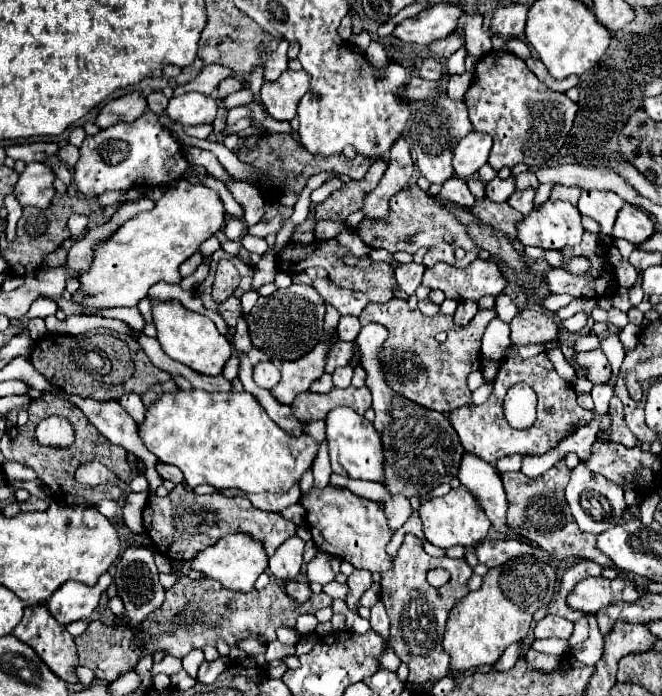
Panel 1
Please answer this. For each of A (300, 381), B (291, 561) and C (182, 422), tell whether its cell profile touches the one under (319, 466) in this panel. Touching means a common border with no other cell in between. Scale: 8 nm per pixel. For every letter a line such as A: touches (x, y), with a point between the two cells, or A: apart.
A: apart
B: apart
C: touches (315, 457)

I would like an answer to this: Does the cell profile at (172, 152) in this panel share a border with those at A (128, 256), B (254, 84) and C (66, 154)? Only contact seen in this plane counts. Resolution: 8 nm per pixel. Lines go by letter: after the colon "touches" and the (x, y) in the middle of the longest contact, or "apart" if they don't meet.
A: touches (175, 181)
B: apart
C: touches (78, 158)

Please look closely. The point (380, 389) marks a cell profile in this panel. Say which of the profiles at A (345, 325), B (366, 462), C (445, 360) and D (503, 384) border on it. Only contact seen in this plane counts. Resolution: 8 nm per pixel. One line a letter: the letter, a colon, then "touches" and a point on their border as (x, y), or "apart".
A: touches (359, 332)
B: touches (383, 449)
C: touches (385, 374)
D: touches (455, 431)

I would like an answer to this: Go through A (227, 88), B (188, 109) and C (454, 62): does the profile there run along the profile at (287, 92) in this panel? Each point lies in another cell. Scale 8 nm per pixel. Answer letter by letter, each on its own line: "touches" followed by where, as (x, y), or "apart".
A: apart
B: apart
C: apart

